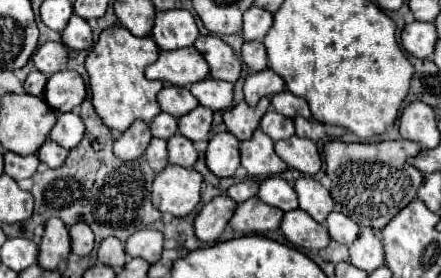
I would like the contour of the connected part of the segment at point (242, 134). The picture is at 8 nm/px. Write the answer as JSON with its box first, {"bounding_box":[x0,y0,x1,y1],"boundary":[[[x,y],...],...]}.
{"bounding_box":[223,99,269,141],"boundary":[[[261,99],[255,107],[249,107],[245,101],[241,101],[241,103],[237,103],[235,107],[231,107],[223,113],[223,121],[225,121],[227,129],[239,141],[245,141],[259,127],[259,121],[261,121],[263,113],[267,111],[267,107],[269,107],[267,99]]]}

